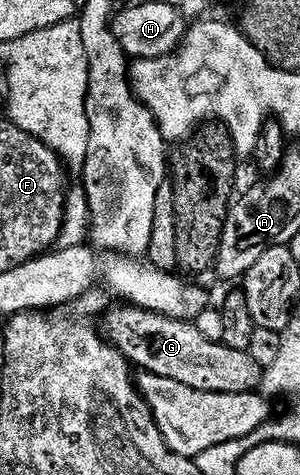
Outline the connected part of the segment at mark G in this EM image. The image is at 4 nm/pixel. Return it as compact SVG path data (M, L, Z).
M120 306L124 308L109 307L103 313L103 335L109 344L113 344L123 356L150 376L174 378L174 382L182 382L182 386L190 386L190 390L202 390L214 394L246 394L256 392L263 382L265 369L251 357L249 351L230 350L220 342L210 342L206 334L197 330L195 323L186 320L175 320L157 312L148 312L144 308L135 306Z

